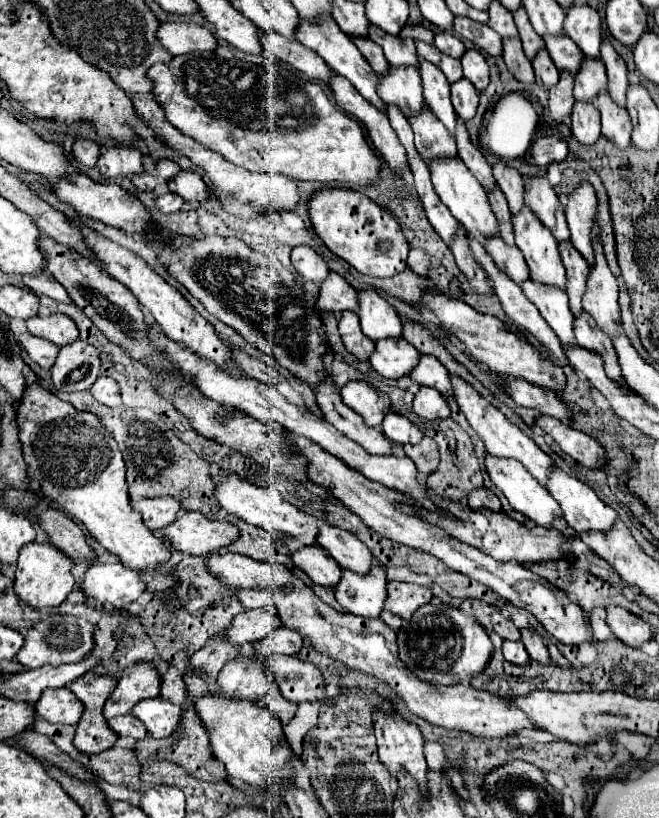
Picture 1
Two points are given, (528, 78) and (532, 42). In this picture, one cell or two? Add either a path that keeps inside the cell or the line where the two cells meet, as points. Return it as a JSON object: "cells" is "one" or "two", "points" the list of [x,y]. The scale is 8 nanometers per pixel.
{"cells":"two","points":[[518,36],[520,36],[524,53],[526,53],[528,59],[531,60]]}

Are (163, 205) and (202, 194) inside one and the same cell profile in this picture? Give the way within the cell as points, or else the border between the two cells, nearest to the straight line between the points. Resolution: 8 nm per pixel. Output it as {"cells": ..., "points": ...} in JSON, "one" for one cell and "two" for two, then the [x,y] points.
{"cells":"two","points":[[166,190],[170,190],[172,193],[177,193],[177,196],[183,197],[184,201],[187,202]]}

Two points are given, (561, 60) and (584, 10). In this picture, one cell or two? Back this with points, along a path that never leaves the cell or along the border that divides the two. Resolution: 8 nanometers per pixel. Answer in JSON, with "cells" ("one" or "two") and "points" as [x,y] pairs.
{"cells":"two","points":[[563,32],[578,45],[585,56]]}

